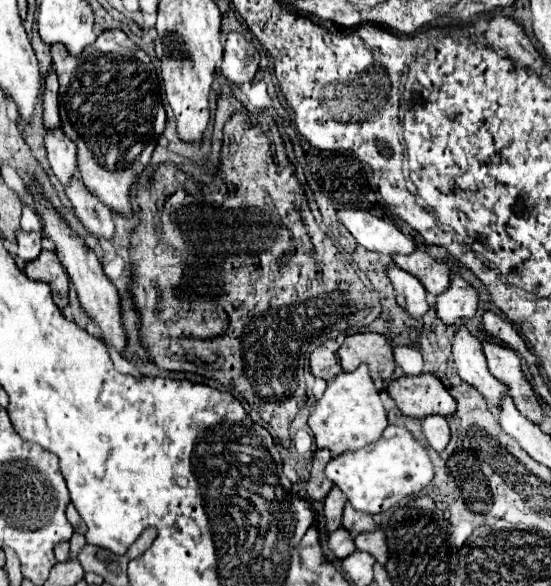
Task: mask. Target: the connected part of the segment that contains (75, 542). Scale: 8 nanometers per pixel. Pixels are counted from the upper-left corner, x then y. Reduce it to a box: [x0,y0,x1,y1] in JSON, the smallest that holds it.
[70,534,86,560]

